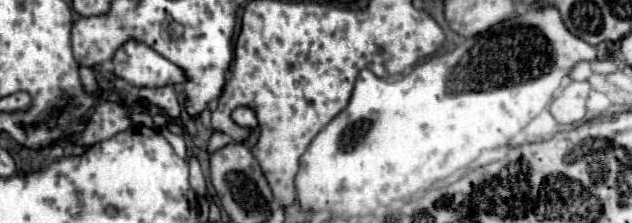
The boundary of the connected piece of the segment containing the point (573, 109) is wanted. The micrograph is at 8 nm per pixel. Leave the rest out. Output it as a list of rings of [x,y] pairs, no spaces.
[[[570,81],[562,95],[556,97],[550,105],[550,113],[554,115],[554,119],[562,125],[572,125],[584,119],[586,115],[586,101],[588,101],[588,93],[590,93],[590,83],[588,81]]]

